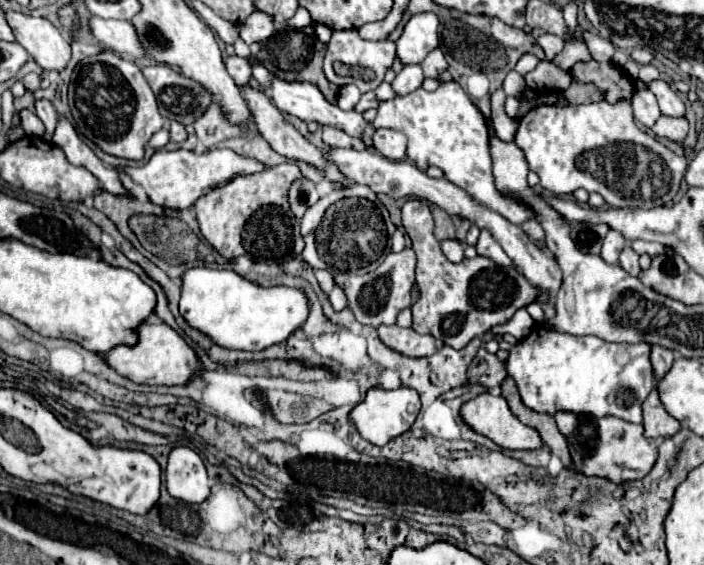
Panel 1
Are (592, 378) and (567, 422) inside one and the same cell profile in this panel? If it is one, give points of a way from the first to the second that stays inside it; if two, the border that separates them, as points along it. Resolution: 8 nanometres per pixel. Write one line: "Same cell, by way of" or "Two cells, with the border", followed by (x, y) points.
Two cells, with the border (554, 416), (559, 411), (566, 411), (567, 413), (587, 414), (593, 417), (613, 416), (623, 419), (623, 421), (642, 424)

